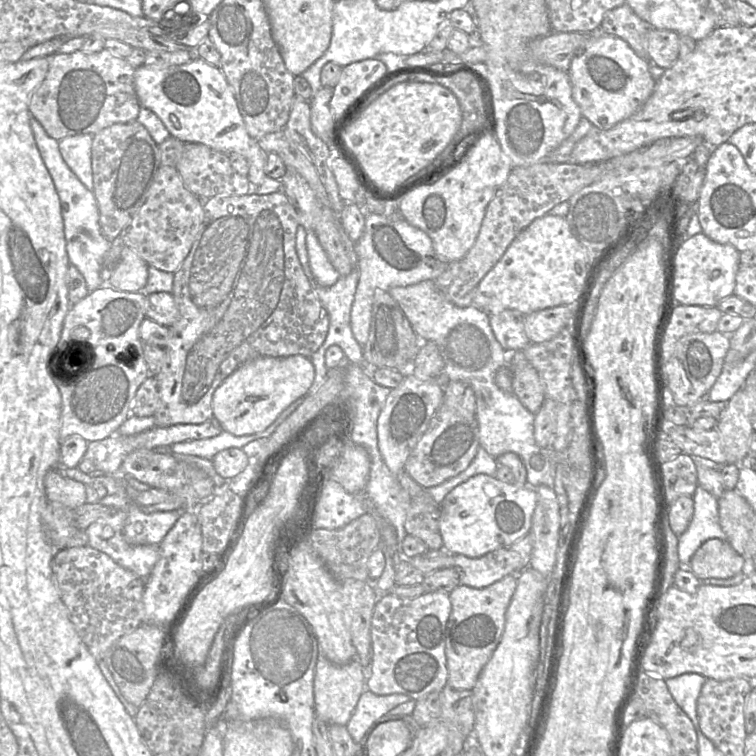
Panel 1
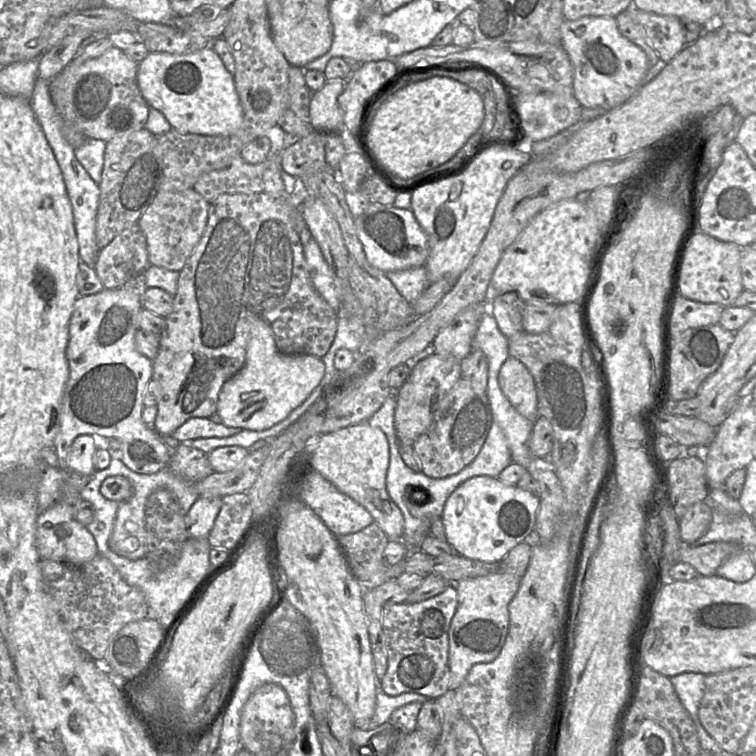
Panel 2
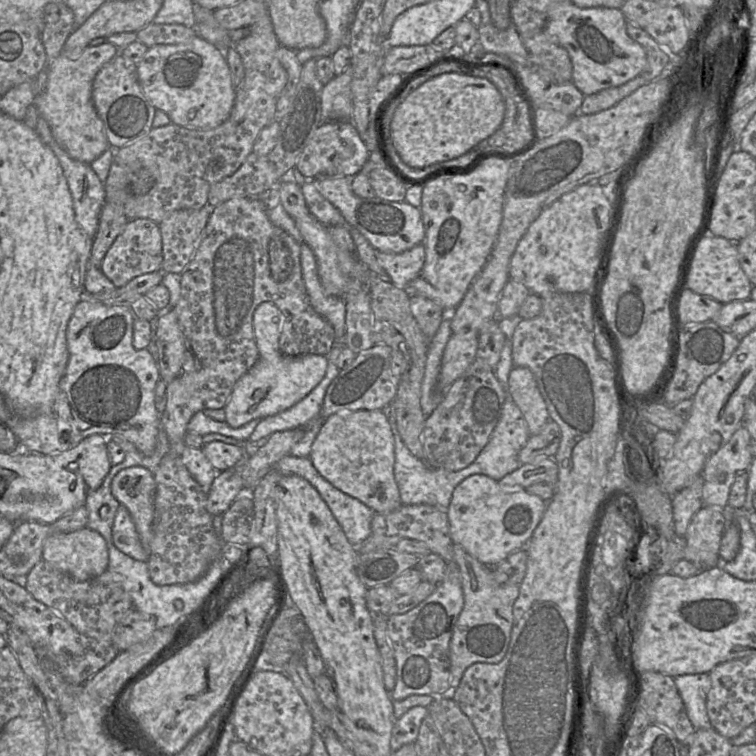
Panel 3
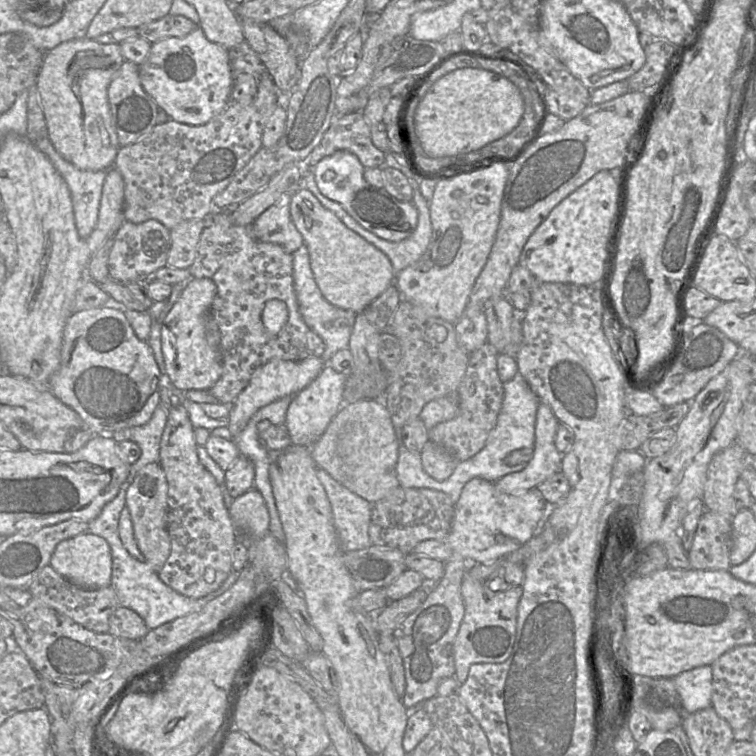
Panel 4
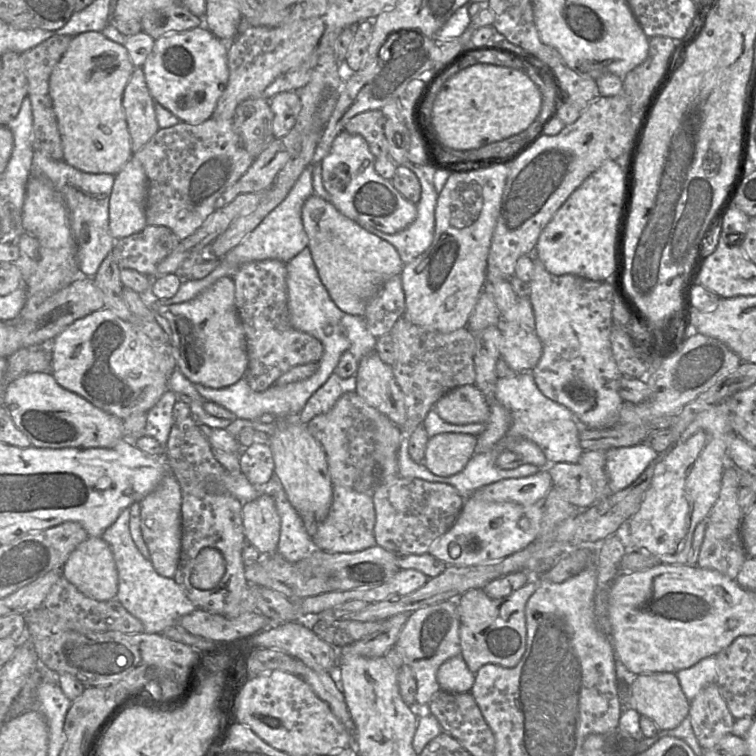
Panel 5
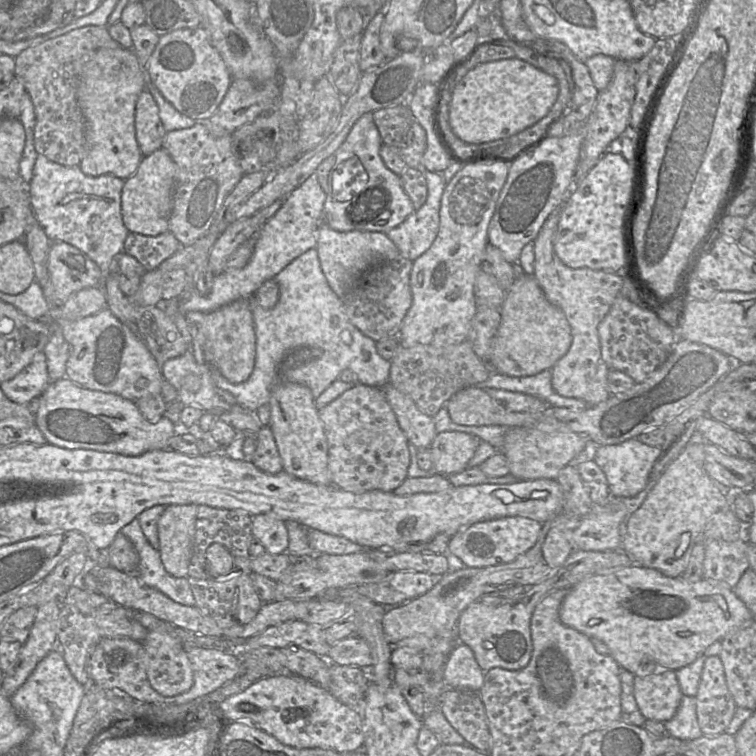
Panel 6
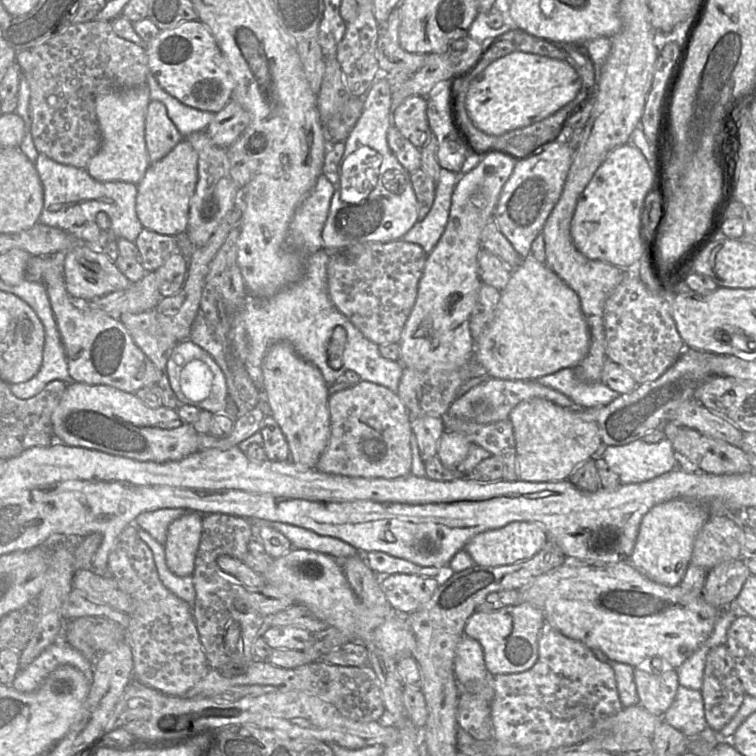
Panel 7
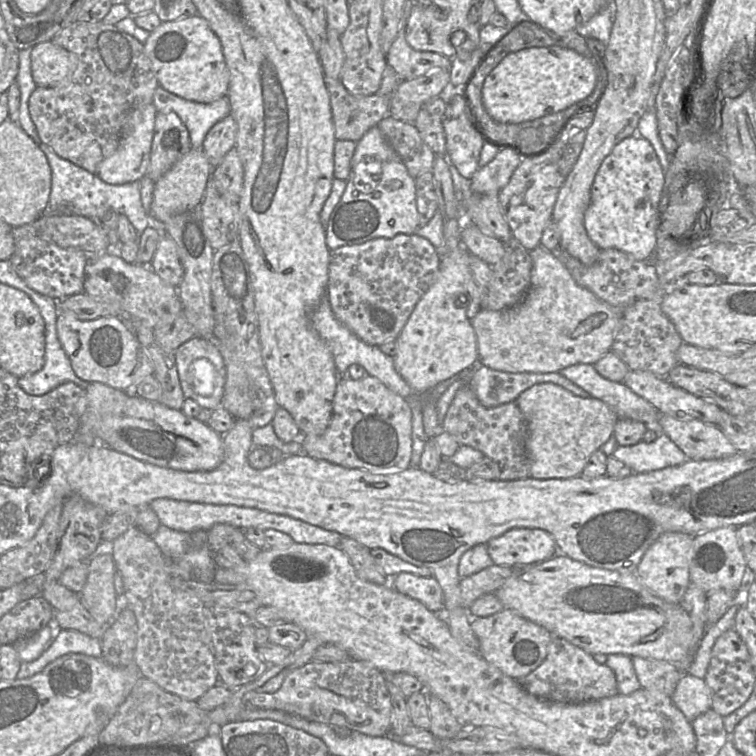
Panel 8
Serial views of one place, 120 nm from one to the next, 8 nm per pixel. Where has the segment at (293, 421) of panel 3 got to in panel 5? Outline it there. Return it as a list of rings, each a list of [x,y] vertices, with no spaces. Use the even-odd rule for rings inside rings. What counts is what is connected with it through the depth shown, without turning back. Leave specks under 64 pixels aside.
[[[335,372],[307,401],[298,415],[300,422],[308,424],[314,417],[328,412],[347,392],[355,391],[356,377],[341,378]]]

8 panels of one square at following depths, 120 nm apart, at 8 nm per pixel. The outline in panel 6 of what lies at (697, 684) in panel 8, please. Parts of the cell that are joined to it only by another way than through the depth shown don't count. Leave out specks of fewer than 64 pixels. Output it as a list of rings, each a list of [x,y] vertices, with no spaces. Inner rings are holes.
[[[683,696],[675,715],[664,722],[669,736],[680,740],[694,740],[702,735],[696,714],[696,700]]]

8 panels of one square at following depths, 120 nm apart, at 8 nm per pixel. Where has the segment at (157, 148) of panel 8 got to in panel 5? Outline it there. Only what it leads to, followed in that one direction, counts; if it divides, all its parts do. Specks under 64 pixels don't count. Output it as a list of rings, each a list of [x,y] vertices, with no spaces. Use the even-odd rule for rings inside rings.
[[[134,67],[125,86],[122,106],[133,153],[139,151],[159,130],[155,101],[151,96],[142,67]]]

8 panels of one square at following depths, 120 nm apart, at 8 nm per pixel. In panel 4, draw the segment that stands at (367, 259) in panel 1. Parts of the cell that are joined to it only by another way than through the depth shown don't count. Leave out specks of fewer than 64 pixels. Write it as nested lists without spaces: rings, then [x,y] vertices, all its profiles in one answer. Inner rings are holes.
[[[340,150],[323,158],[314,167],[318,188],[327,198],[338,202],[362,227],[391,242],[408,238],[415,230],[418,212],[412,202],[402,202],[384,188],[376,188],[364,179],[365,167],[353,153]]]

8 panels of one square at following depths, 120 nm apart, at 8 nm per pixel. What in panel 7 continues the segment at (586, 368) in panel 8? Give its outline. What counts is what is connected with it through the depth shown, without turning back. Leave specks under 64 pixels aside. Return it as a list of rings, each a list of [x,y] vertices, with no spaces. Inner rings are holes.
[[[572,367],[539,377],[535,381],[565,394],[583,408],[598,408],[607,405],[620,395],[602,381],[594,383],[580,381]]]

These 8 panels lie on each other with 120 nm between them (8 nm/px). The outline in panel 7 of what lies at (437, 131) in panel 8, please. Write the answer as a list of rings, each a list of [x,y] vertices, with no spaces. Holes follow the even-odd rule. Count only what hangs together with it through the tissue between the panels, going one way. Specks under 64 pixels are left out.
[[[408,97],[393,113],[392,125],[417,148],[422,149],[432,133],[427,117],[427,98]]]

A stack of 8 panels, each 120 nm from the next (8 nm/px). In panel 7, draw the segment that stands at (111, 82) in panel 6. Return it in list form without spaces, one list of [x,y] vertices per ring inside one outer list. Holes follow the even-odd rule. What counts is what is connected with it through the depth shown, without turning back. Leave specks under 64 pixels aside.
[[[147,83],[96,95],[95,111],[102,134],[102,145],[86,167],[92,178],[98,181],[140,182],[149,166],[145,143],[145,118],[150,101]]]

